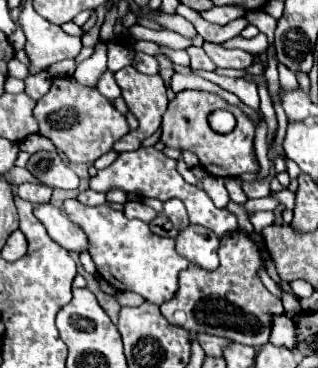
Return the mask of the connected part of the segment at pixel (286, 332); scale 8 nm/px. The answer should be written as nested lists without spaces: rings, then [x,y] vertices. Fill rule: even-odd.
[[[285,314],[275,318],[275,324],[271,328],[271,344],[285,346],[289,350],[297,348],[297,326]]]

